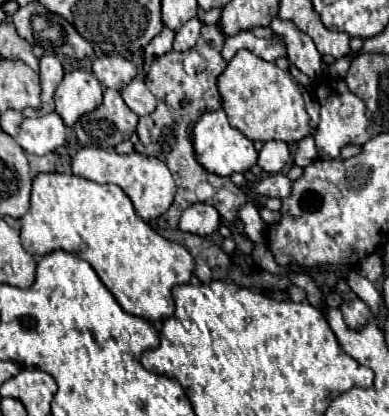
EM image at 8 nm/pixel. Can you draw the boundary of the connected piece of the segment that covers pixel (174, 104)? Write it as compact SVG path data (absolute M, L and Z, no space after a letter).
M204 24L198 44L194 48L186 52L170 50L164 56L158 56L146 74L146 86L156 96L158 106L152 114L142 116L138 120L136 134L140 140L134 148L136 148L136 152L140 152L144 156L160 158L168 166L168 170L172 172L172 178L176 182L176 198L174 198L172 206L158 218L160 228L170 228L170 230L178 228L178 220L180 220L182 212L188 206L200 202L196 188L214 188L214 194L210 198L206 198L204 202L214 206L218 210L218 214L228 222L236 222L238 210L244 204L254 202L252 196L248 192L244 192L240 186L236 186L230 178L204 170L204 166L200 166L196 162L194 146L192 146L192 130L194 130L198 118L204 112L222 108L222 98L220 98L216 80L226 68L226 60L220 56L224 40L226 40L226 36L220 32L218 26Z

